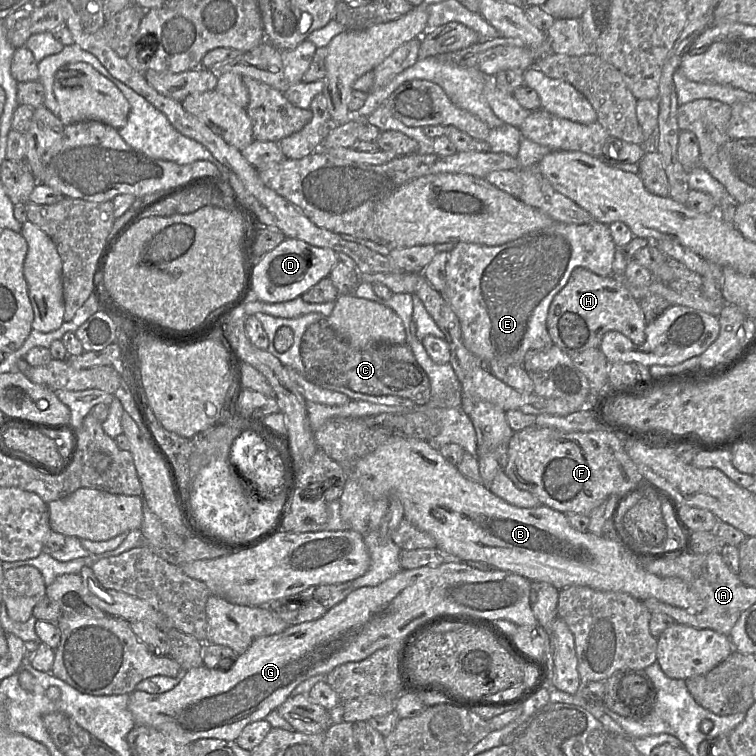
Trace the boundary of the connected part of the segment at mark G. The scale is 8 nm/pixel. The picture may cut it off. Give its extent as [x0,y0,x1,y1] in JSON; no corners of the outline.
[128,561,538,745]

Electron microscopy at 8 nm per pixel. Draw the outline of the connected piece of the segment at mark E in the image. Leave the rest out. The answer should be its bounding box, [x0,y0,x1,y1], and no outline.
[441,221,615,366]

